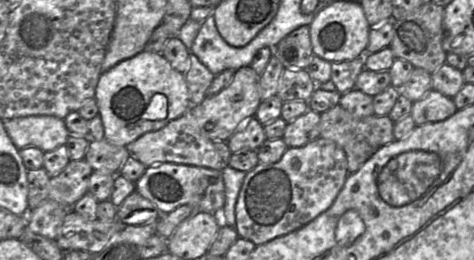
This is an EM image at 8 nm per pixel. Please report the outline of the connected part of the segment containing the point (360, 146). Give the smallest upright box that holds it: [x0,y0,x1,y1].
[319,104,394,173]

